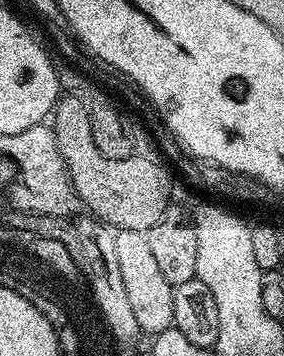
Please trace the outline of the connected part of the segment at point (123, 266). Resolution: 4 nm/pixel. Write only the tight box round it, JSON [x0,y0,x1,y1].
[115,230,174,337]

